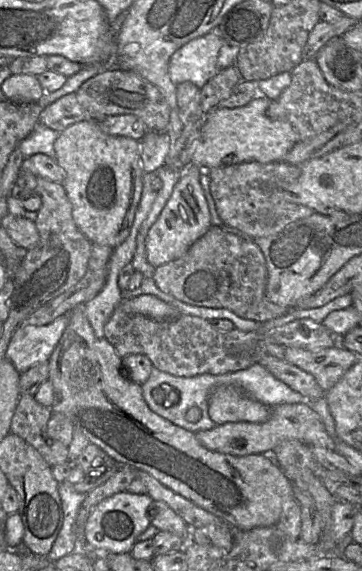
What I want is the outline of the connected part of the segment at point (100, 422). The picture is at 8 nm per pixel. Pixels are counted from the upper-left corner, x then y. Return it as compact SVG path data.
M84 304L69 313L69 323L48 359L49 377L54 389L52 412L65 414L90 443L98 446L106 458L122 466L144 471L173 492L216 515L239 531L275 526L284 505L295 499L292 483L269 454L235 456L204 447L189 430L154 413L147 405L140 384L126 378L122 357L105 338L97 338L86 317Z

